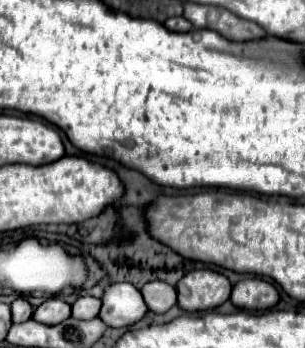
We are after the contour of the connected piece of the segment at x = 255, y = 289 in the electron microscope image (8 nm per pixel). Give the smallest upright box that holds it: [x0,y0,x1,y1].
[231,279,279,311]

